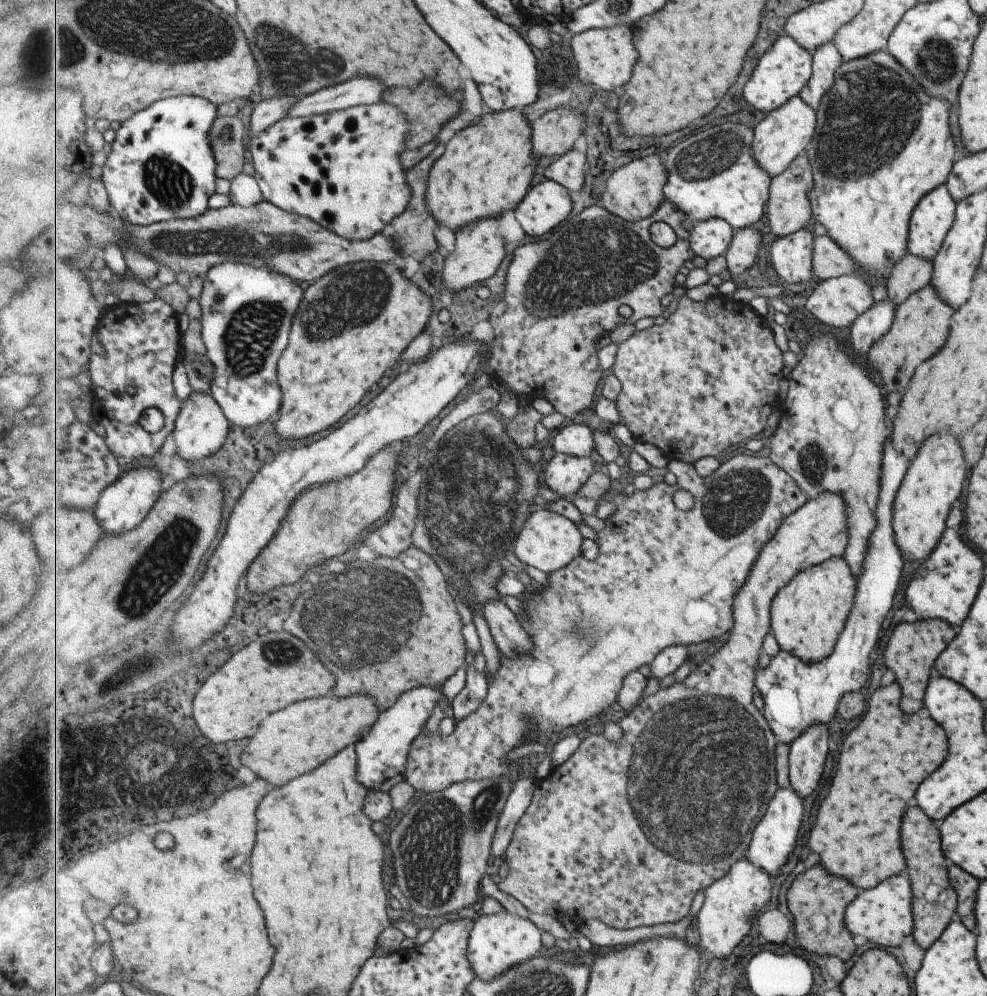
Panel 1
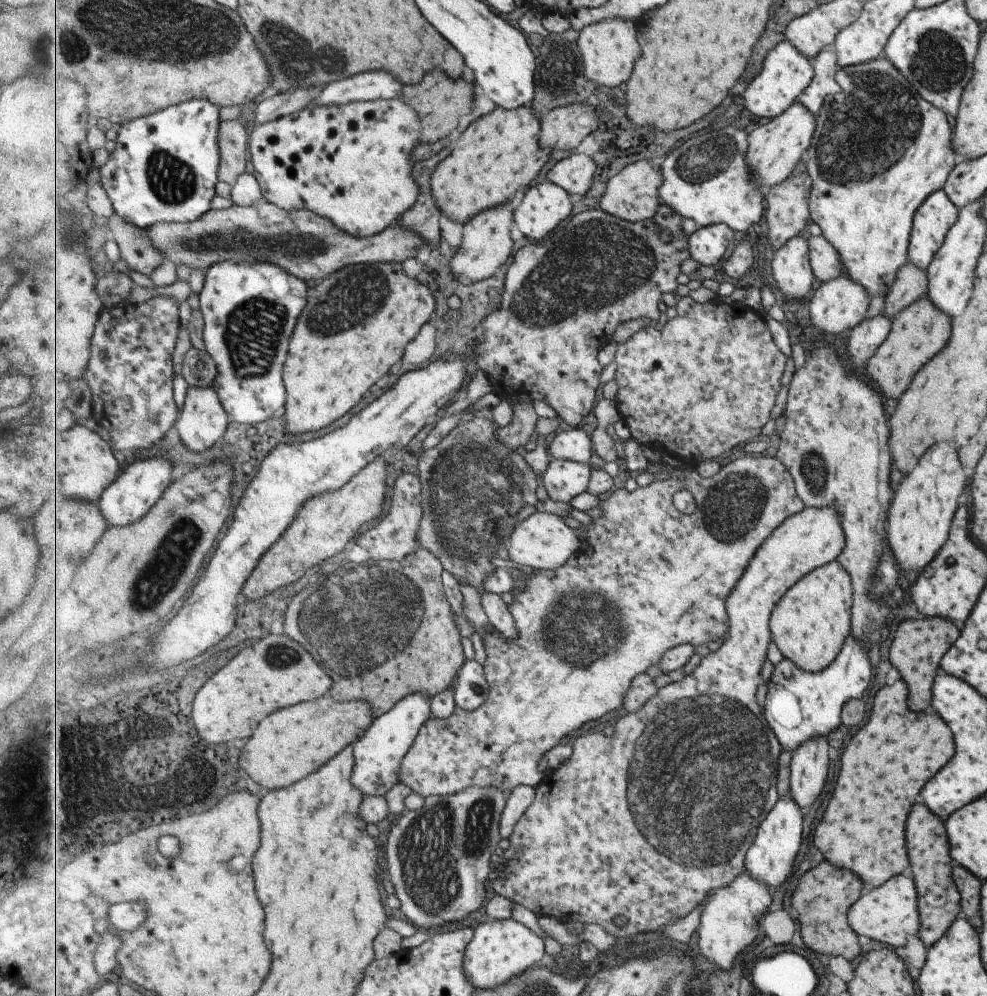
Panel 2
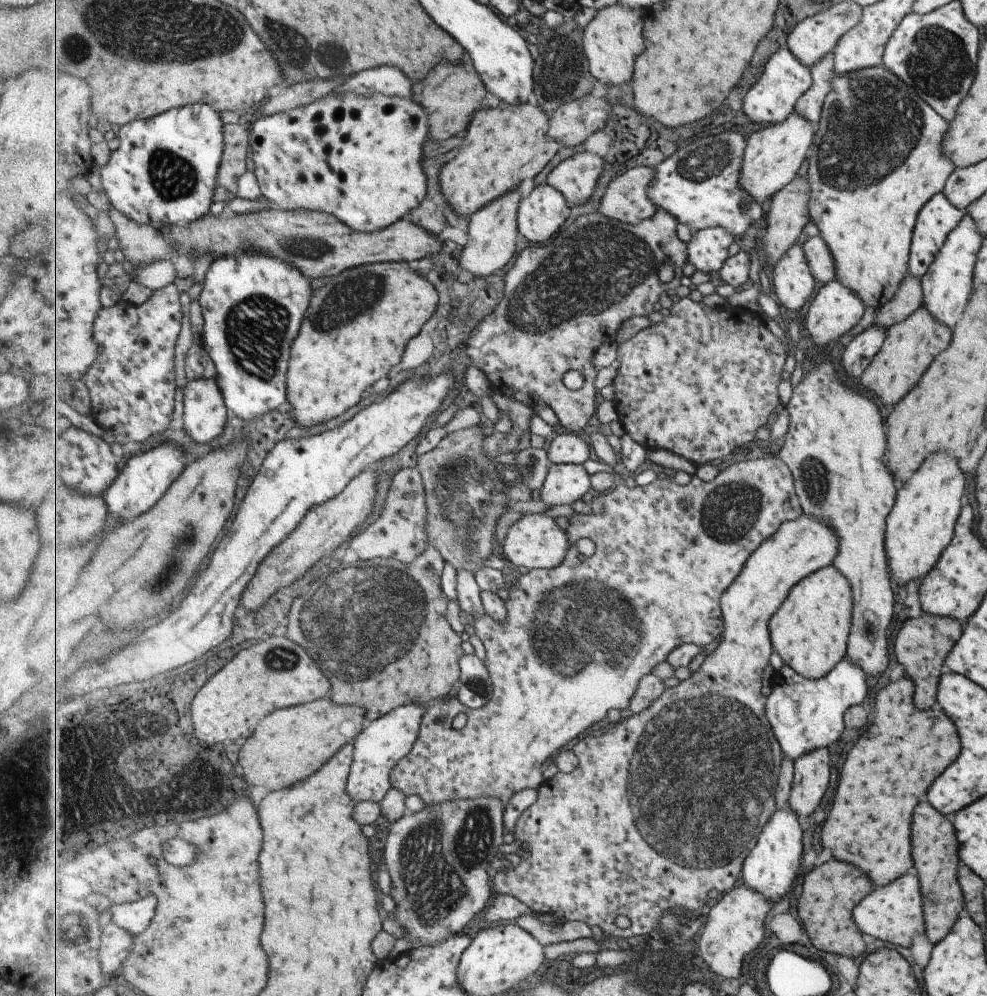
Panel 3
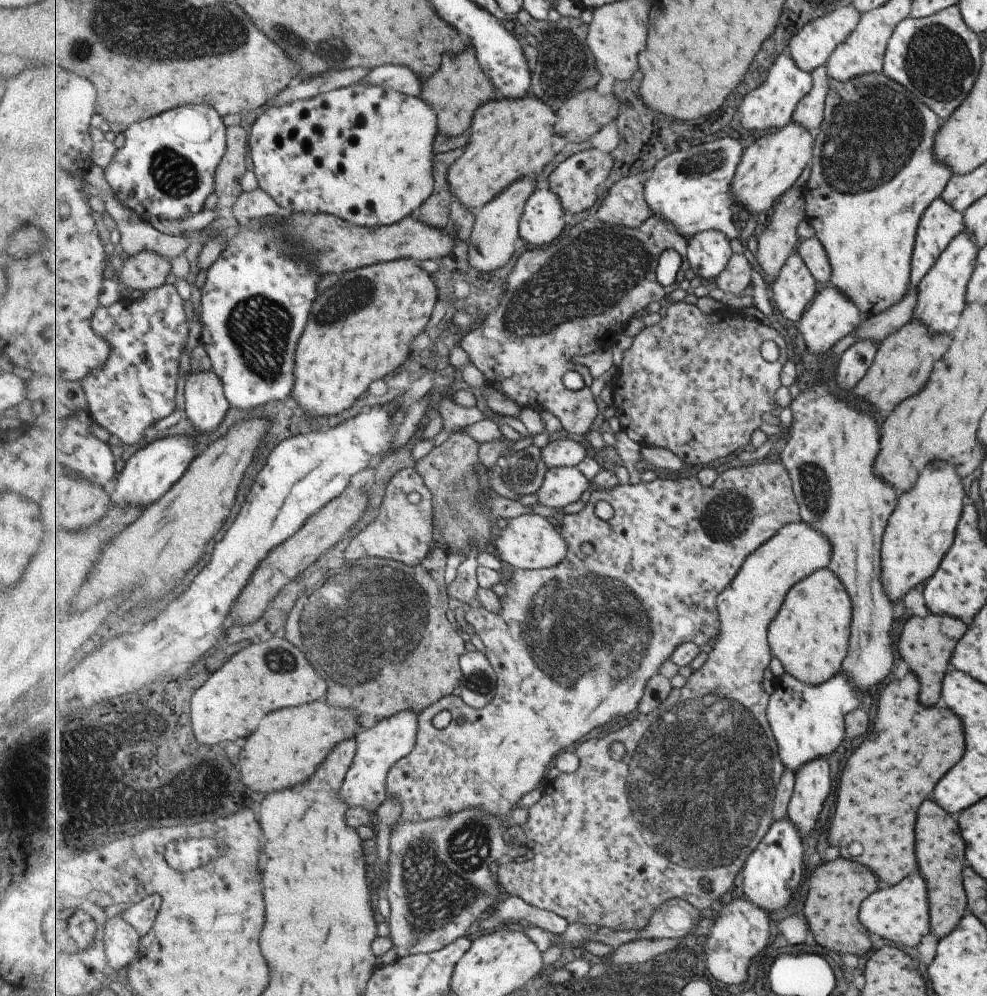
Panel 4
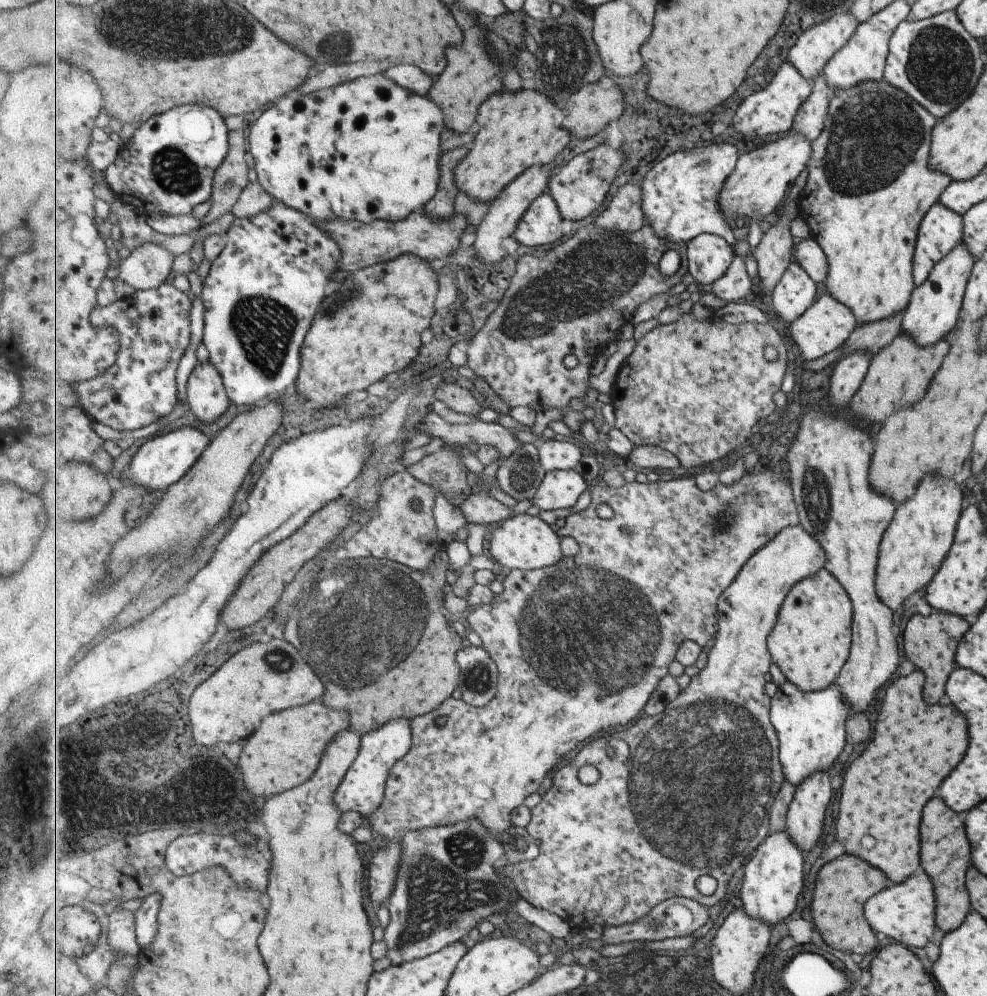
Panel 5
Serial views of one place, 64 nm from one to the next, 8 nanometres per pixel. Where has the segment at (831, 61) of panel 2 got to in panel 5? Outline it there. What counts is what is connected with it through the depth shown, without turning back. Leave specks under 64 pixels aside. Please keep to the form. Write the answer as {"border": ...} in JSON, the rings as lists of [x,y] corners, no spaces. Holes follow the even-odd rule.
{"border":[[[823,75],[817,76],[812,84],[812,96],[809,96],[809,100],[801,106],[800,112],[797,112],[796,124],[792,129],[795,134],[805,136],[811,143],[823,130],[823,122],[825,121],[827,104],[829,104],[830,98],[830,90]]]}

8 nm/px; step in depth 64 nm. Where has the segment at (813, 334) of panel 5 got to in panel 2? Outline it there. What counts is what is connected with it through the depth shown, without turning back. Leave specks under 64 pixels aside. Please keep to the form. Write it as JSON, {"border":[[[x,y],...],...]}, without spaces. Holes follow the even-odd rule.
{"border":[[[844,275],[819,284],[813,291],[813,297],[809,303],[810,318],[813,328],[821,330],[823,334],[841,334],[847,329],[856,327],[868,314],[870,299],[867,290]]]}

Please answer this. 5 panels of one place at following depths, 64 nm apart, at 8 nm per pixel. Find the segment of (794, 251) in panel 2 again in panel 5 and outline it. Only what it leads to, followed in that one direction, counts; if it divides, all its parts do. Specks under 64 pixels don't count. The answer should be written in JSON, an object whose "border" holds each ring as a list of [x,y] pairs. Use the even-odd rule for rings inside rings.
{"border":[[[794,259],[771,296],[770,309],[775,312],[775,322],[782,319],[790,324],[796,323],[813,307],[815,294],[813,278]]]}

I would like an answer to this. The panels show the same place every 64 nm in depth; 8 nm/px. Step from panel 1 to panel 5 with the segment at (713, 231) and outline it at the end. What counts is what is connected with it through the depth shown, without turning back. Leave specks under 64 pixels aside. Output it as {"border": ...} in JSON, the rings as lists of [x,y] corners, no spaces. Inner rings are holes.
{"border":[[[704,233],[688,243],[687,262],[696,283],[713,285],[725,276],[734,259],[735,252],[723,236]]]}

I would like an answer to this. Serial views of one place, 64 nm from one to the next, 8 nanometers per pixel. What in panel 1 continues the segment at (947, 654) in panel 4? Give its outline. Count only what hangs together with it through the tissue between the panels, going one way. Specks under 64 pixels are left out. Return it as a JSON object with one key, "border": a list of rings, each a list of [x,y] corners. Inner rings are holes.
{"border":[[[917,619],[912,623],[904,621],[893,628],[882,660],[885,666],[893,671],[894,680],[899,685],[902,694],[899,699],[899,708],[905,714],[913,714],[924,706],[923,697],[930,679],[929,670],[934,660],[955,635],[950,624],[939,619]]]}

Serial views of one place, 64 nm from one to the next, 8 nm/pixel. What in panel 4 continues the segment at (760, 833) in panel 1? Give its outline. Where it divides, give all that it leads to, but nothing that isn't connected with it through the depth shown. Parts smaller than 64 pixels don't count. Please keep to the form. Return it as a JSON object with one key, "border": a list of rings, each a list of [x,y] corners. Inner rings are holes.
{"border":[[[783,818],[779,822],[773,822],[769,828],[768,835],[761,840],[756,851],[749,856],[743,868],[743,893],[751,898],[753,904],[759,908],[765,908],[767,912],[779,912],[787,908],[799,891],[801,880],[803,880],[803,866],[805,866],[805,848],[801,840],[800,829],[793,824],[791,818]]]}

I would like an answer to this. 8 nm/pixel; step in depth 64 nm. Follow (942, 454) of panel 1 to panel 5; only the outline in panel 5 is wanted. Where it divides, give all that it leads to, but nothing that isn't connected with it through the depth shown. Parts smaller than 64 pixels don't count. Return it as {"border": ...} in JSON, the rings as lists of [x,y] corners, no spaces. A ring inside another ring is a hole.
{"border":[[[925,476],[915,492],[915,496],[903,504],[897,506],[889,526],[885,528],[884,536],[881,538],[878,548],[878,558],[876,564],[876,592],[881,598],[881,604],[887,604],[891,613],[897,608],[903,607],[903,602],[915,592],[922,592],[929,584],[935,572],[939,569],[941,562],[949,551],[951,538],[953,538],[953,528],[961,512],[961,492],[949,478],[933,478]]]}

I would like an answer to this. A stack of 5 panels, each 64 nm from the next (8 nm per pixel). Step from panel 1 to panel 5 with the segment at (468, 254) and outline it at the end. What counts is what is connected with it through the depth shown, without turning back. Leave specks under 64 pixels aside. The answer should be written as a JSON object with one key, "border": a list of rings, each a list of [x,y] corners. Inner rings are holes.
{"border":[[[533,166],[529,168],[525,174],[519,176],[508,188],[503,190],[503,193],[489,205],[487,213],[483,220],[477,227],[475,234],[475,241],[471,248],[475,249],[475,256],[481,262],[491,262],[491,264],[499,264],[503,258],[507,258],[509,254],[503,248],[503,241],[505,238],[513,238],[521,218],[525,212],[529,210],[529,206],[541,197],[543,192],[549,192],[549,182],[554,176],[555,172],[551,170],[552,166]]]}

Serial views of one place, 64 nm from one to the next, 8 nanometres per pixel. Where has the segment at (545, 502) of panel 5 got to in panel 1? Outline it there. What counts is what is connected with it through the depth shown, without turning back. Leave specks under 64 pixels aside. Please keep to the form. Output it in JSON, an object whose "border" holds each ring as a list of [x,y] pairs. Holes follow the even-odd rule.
{"border":[[[555,454],[542,468],[542,482],[547,483],[559,496],[570,500],[597,469],[598,461],[593,458]]]}

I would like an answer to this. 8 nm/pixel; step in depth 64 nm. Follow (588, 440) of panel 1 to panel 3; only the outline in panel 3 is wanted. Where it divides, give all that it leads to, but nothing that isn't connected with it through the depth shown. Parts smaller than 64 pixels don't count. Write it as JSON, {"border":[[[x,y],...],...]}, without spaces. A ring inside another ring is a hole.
{"border":[[[567,432],[551,441],[548,458],[553,465],[584,465],[591,457],[591,450],[590,444],[577,433]]]}

